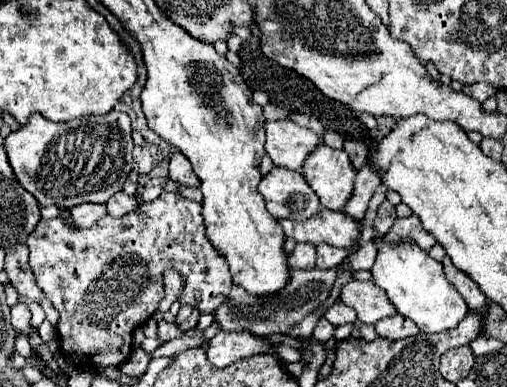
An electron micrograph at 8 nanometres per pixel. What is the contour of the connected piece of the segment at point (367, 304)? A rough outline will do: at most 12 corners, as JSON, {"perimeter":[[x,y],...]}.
{"perimeter":[[351,280],[339,302],[363,324],[395,316],[375,282]]}

